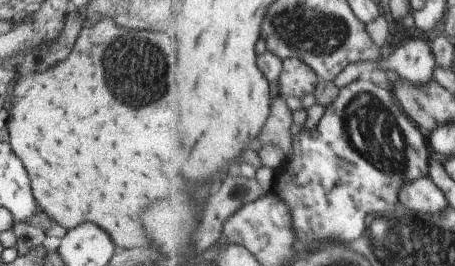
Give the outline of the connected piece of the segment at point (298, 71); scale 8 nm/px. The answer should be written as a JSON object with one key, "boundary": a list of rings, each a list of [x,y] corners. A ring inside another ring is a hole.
{"boundary":[[[287,58],[283,61],[283,73],[278,80],[281,96],[302,99],[306,94],[312,94],[317,89],[319,77],[301,58]]]}

